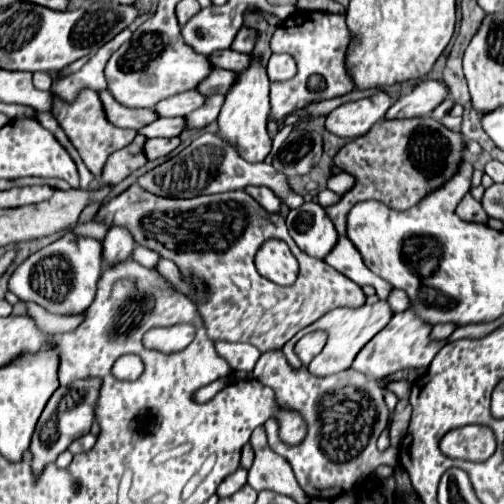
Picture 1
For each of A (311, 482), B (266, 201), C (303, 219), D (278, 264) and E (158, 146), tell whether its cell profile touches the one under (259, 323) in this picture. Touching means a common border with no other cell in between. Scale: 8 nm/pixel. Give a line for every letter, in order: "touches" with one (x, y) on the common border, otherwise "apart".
A: touches (271, 349)
B: touches (258, 204)
C: touches (297, 244)
D: touches (291, 253)
E: apart

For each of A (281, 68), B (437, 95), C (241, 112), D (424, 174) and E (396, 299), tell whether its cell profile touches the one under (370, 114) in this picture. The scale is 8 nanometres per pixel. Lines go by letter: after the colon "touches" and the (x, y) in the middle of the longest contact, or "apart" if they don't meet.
A: apart
B: touches (388, 109)
C: apart
D: touches (368, 131)
E: apart

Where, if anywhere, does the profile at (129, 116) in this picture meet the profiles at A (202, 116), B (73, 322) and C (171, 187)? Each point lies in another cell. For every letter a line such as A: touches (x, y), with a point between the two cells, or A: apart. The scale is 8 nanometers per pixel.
A: apart
B: apart
C: apart

